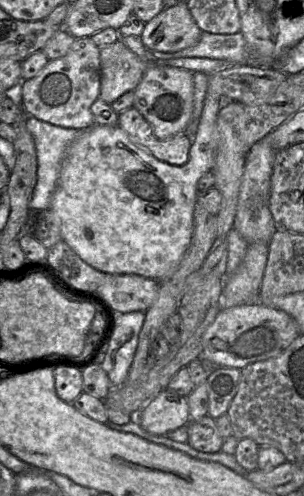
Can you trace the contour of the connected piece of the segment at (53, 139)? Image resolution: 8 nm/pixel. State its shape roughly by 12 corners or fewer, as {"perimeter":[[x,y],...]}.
{"perimeter":[[33,116],[37,155],[29,209],[50,208],[65,151],[82,131]]}

